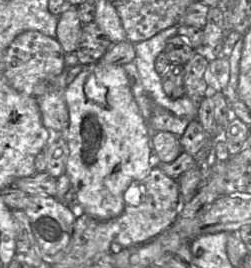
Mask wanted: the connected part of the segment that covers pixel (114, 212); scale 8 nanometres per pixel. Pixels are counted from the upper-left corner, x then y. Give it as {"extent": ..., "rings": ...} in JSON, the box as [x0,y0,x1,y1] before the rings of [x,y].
{"extent":[64,65,154,221],"rings":[[[86,65],[66,87],[64,99],[69,113],[69,125],[65,131],[69,150],[65,173],[75,192],[77,211],[99,221],[116,218],[124,210],[124,193],[129,185],[134,180],[144,179],[154,165],[150,130],[132,95],[127,73],[121,65]]]}

